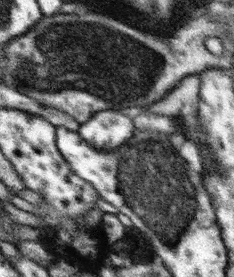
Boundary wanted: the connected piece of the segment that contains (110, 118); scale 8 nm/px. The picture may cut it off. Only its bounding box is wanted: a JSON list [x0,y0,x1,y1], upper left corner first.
[77,110,134,150]

